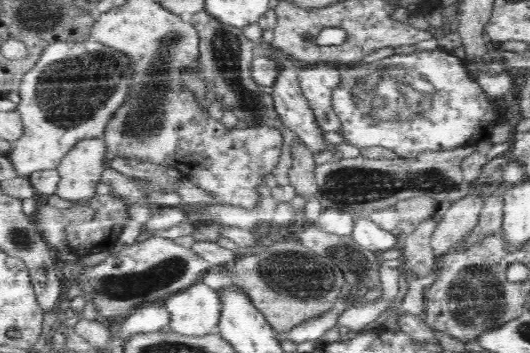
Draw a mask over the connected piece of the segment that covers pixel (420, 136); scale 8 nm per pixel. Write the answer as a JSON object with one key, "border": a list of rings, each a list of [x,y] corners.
{"border":[[[445,49],[395,53],[371,64],[351,64],[351,68],[342,71],[339,86],[332,94],[332,109],[342,124],[336,131],[343,136],[345,144],[359,149],[379,146],[392,150],[399,157],[414,159],[425,151],[474,148],[490,140],[493,128],[503,118],[496,109],[495,100],[489,101],[478,82],[471,78],[465,60],[451,55]]]}

